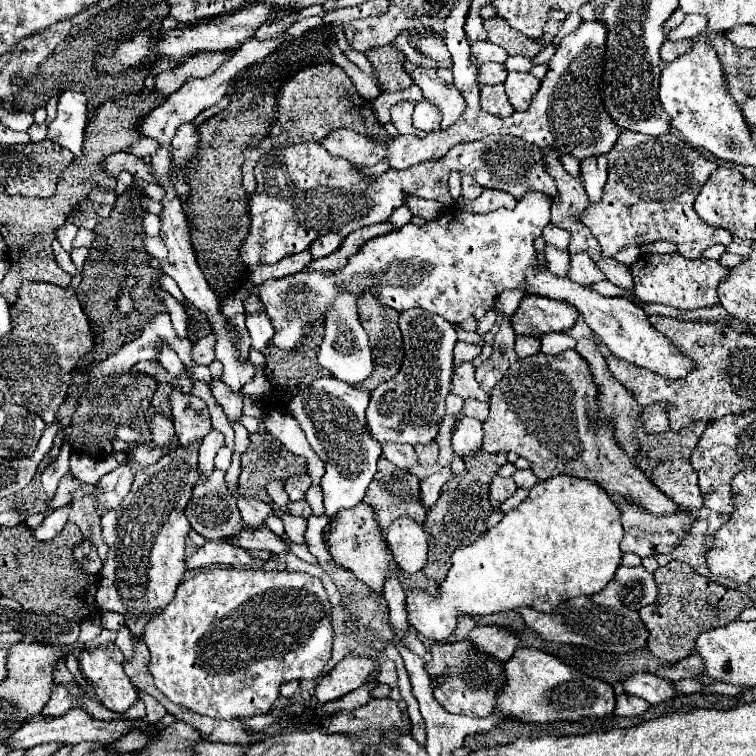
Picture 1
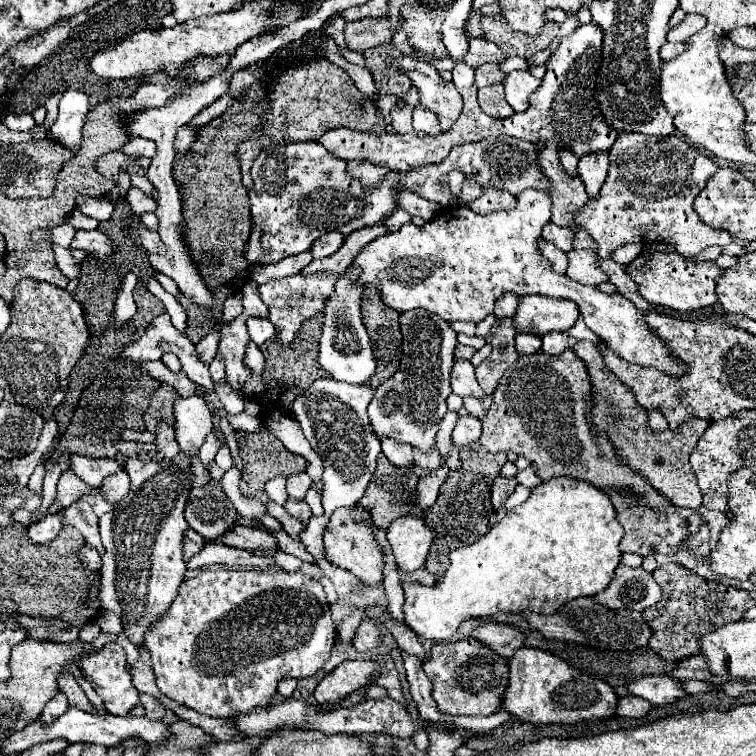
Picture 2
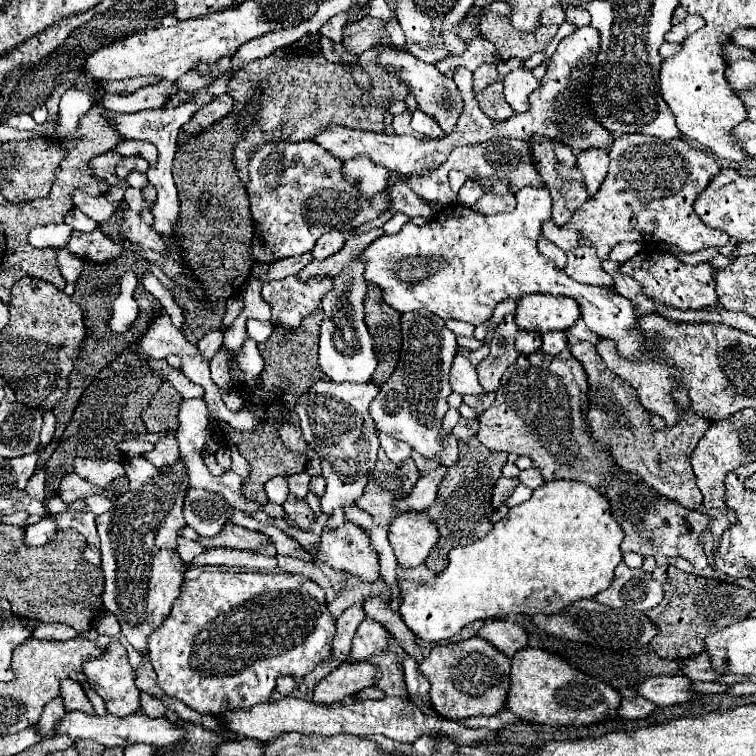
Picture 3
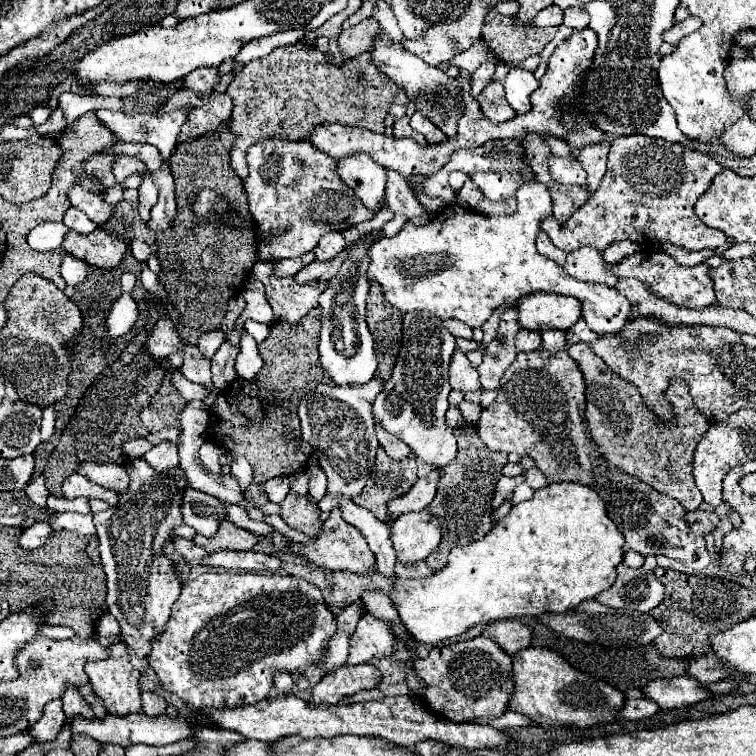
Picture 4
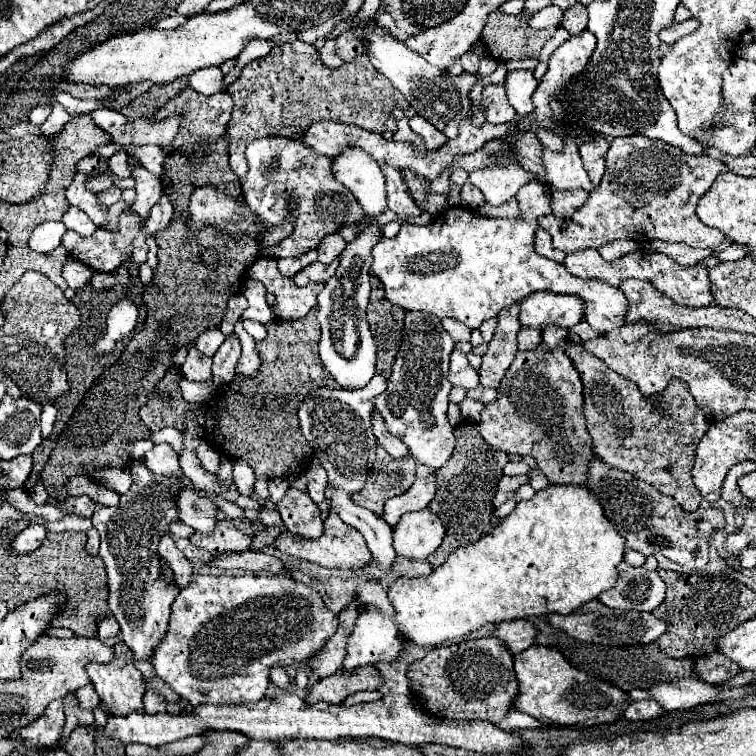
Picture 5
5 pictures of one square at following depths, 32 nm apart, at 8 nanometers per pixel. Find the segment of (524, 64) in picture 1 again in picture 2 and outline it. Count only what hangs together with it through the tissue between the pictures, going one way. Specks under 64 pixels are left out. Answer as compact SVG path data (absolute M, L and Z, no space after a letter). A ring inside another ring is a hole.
M508 58L508 60L504 60L504 62L500 64L500 68L502 68L504 72L512 72L512 70L528 70L530 64L528 64L528 60L524 60L524 58Z

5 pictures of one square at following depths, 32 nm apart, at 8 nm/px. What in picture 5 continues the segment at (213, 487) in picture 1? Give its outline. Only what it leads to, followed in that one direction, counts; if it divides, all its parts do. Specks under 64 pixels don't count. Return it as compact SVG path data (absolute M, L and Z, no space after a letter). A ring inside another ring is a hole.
M186 488L182 489L178 496L178 512L184 524L208 536L214 532L216 512L220 512L220 508L210 498L204 498L196 490Z

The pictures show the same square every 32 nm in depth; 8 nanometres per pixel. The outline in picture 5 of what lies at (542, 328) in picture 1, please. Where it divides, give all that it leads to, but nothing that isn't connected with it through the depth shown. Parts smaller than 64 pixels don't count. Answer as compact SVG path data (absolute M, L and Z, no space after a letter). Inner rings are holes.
M536 292L520 302L520 324L526 328L572 328L580 322L584 304L578 296Z

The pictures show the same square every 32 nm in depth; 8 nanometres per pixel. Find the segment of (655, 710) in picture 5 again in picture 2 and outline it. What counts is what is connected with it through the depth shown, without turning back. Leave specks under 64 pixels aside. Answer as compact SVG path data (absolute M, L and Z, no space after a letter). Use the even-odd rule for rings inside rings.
M622 696L622 698L618 698L616 714L618 716L628 716L628 718L642 718L650 708L652 708L652 704L648 700L644 700L644 698Z

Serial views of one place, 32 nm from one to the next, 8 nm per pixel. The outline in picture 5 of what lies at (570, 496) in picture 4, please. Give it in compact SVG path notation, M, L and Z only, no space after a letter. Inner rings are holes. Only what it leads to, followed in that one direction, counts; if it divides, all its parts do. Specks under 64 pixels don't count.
M552 484L552 486L544 488L544 490L538 490L534 494L534 498L524 500L524 502L518 502L516 508L490 530L490 534L482 536L474 544L468 544L464 548L456 548L440 568L432 570L430 576L412 578L412 580L410 578L398 578L390 586L390 590L388 590L388 598L390 598L394 610L396 610L394 616L382 616L382 614L378 614L376 608L364 606L362 612L360 612L360 616L358 616L358 620L356 620L356 626L354 626L352 634L348 636L348 648L346 648L348 654L346 654L346 660L342 664L342 670L352 672L356 666L374 664L378 660L392 662L398 656L398 652L402 650L402 644L406 644L406 642L412 642L412 644L418 644L418 646L438 646L438 644L442 644L446 640L452 640L456 636L464 636L464 634L468 634L472 630L478 630L480 626L486 626L486 624L498 624L498 622L504 622L504 620L516 620L516 618L526 618L526 616L542 616L542 614L550 614L550 612L570 614L578 606L586 604L588 600L598 598L604 590L610 590L614 586L614 582L618 578L616 566L622 562L622 556L624 556L624 538L616 532L614 524L604 516L604 508L602 508L600 500L596 500L596 496L588 488L584 488L584 486L576 486L576 484L568 484L568 486L566 484L560 484L558 486L558 484Z

